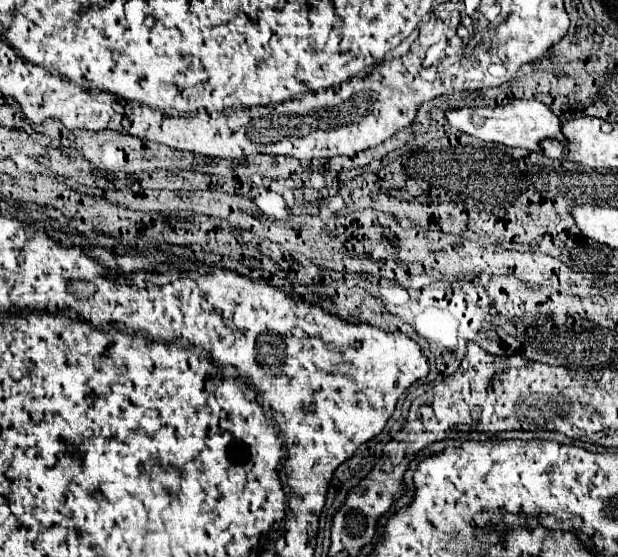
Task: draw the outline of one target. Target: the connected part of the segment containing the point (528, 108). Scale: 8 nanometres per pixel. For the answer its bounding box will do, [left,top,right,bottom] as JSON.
[447,100,565,152]

